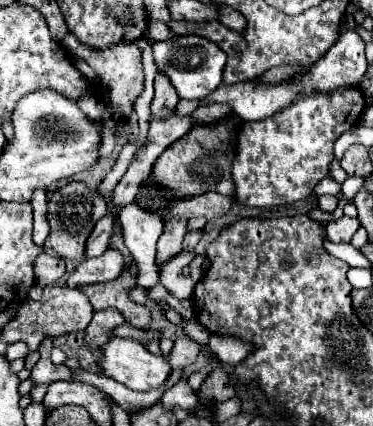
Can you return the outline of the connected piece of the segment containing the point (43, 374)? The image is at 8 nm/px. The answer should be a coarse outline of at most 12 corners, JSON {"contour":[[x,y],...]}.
{"contour":[[51,338],[39,346],[41,360],[31,370],[33,386],[75,380],[73,370],[51,362]]}

